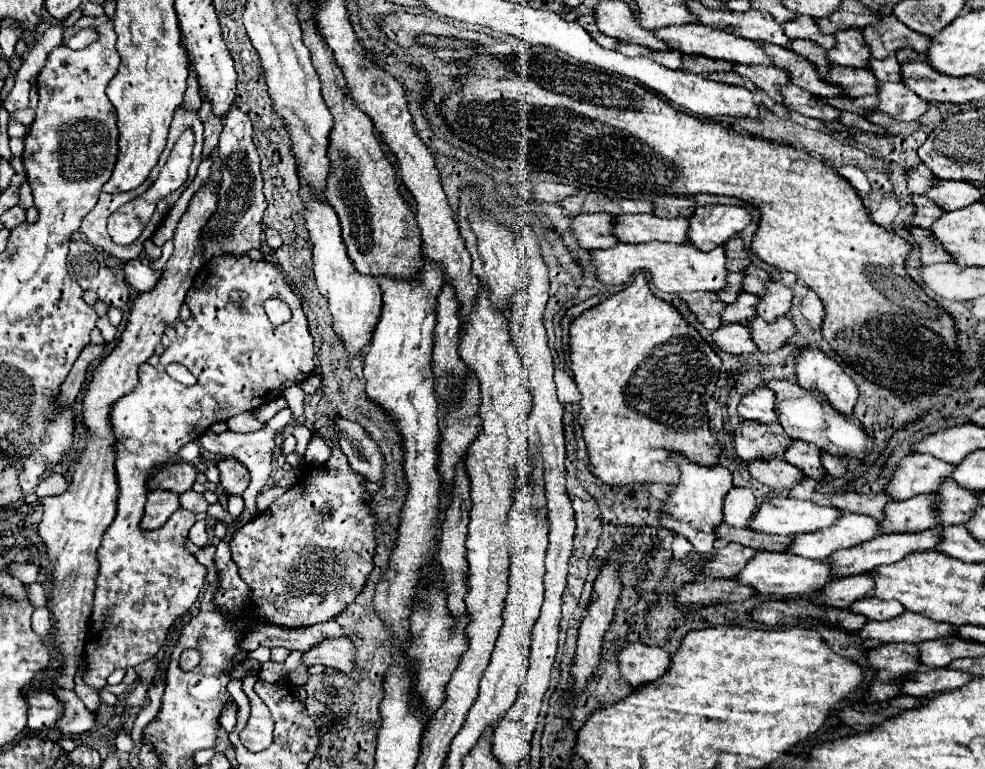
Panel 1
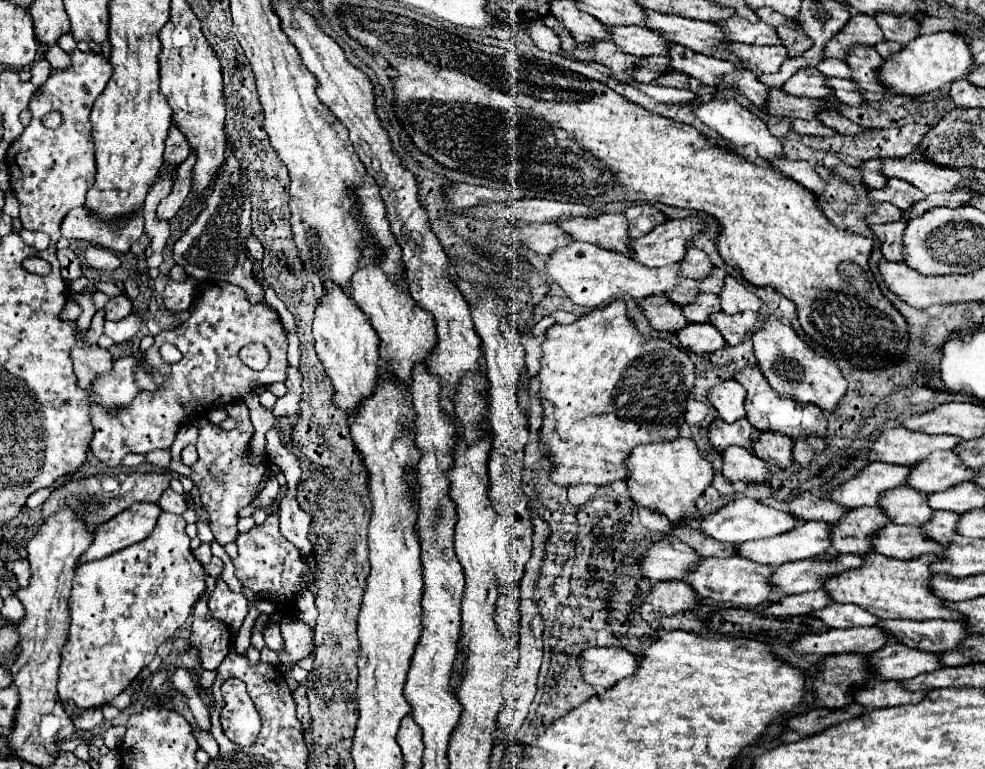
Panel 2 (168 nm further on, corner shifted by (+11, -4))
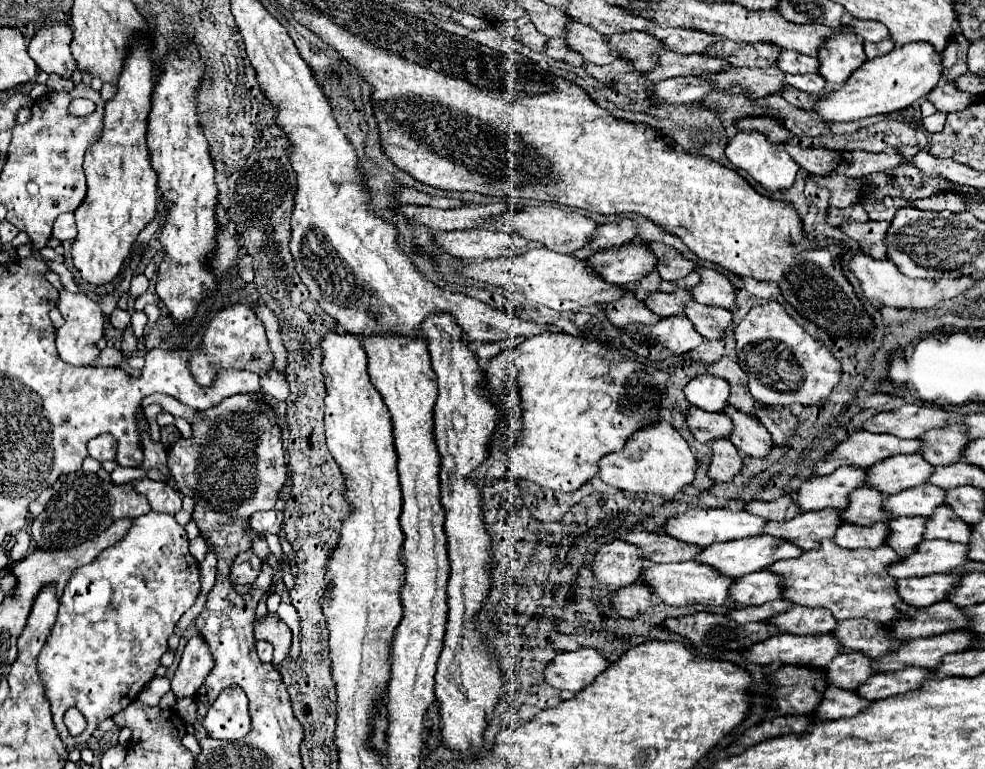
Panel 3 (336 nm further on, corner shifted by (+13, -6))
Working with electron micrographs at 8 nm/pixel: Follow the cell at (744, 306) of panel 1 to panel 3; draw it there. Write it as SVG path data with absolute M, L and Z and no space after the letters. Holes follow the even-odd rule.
M656 291L646 299L646 305L662 317L674 317L674 315L684 315L684 307L690 301L692 295L688 291L678 291L678 293Z

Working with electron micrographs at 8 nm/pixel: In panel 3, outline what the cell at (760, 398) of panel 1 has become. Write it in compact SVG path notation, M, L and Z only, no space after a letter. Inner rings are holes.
M708 373L692 379L684 387L684 393L694 407L700 407L708 413L724 413L724 409L730 405L730 383Z

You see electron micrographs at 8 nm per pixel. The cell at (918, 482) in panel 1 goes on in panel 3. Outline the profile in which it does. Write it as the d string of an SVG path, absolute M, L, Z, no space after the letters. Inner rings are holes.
M846 465L836 469L832 475L814 477L800 485L796 505L802 511L820 511L820 509L846 509L850 505L850 493L866 485L868 471L864 467Z

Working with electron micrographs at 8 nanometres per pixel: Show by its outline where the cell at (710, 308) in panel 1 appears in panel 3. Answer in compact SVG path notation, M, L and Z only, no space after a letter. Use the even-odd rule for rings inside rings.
M632 291L626 293L626 297L608 303L606 305L606 315L616 327L626 327L630 323L644 323L644 325L654 325L662 321L660 315L650 311L644 301L638 301Z

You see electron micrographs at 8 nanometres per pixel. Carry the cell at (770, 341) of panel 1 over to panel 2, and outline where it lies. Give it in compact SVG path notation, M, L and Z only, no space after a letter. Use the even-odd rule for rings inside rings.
M718 311L716 315L710 315L708 323L714 325L722 333L722 337L726 339L728 345L740 345L744 335L754 329L756 319L758 317L752 311L740 311L740 313L734 313L734 315Z

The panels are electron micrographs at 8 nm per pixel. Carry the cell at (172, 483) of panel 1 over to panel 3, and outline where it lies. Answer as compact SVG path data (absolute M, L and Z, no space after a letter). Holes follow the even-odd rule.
M70 473L66 483L62 483L60 491L50 499L48 507L34 517L32 521L32 539L40 549L66 549L96 537L104 529L108 529L116 519L124 517L140 517L150 511L148 499L142 493L136 493L130 483L116 485L108 481L100 481L94 473Z

